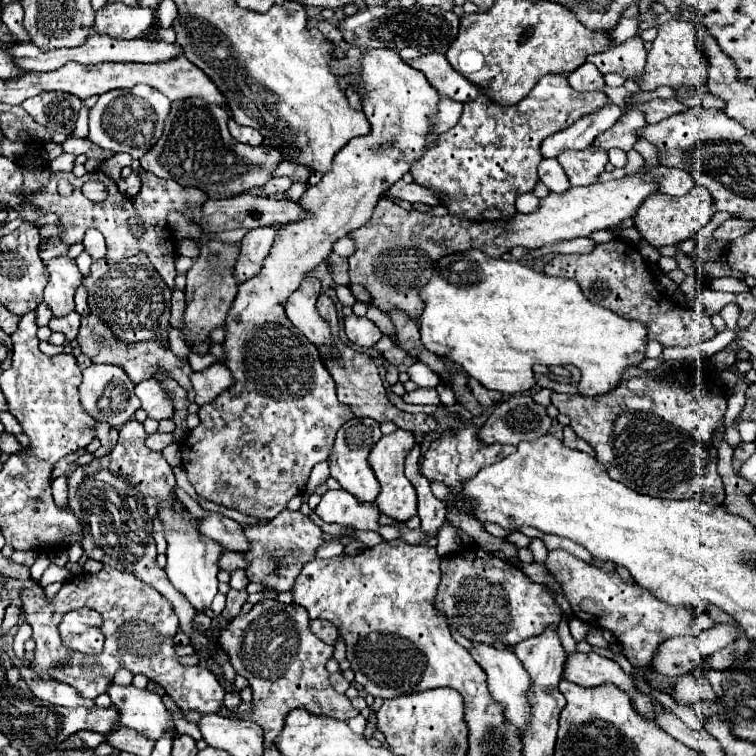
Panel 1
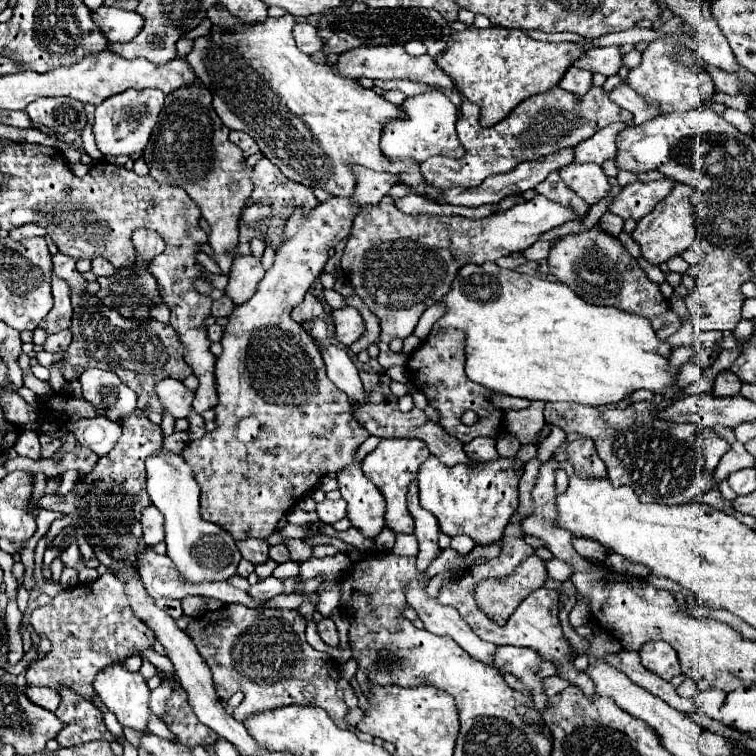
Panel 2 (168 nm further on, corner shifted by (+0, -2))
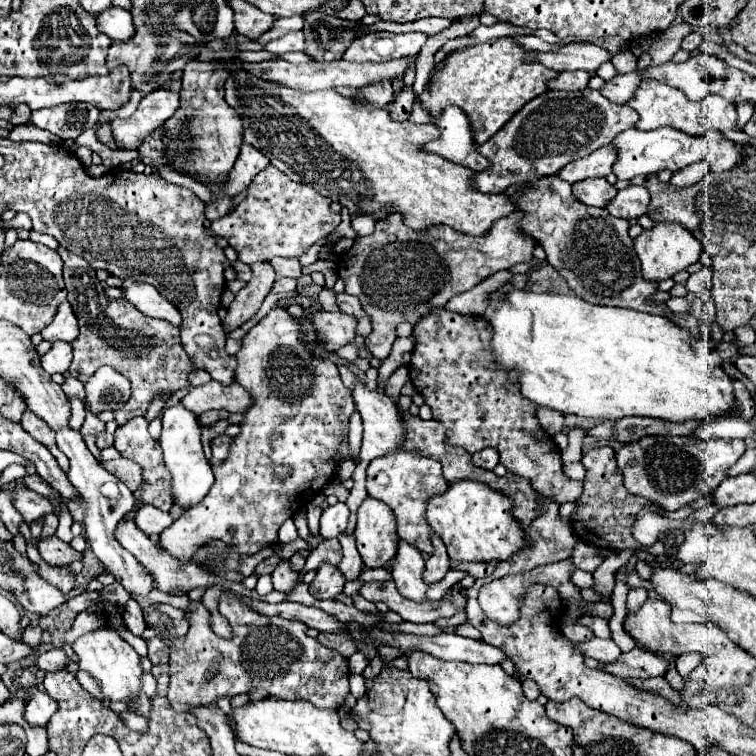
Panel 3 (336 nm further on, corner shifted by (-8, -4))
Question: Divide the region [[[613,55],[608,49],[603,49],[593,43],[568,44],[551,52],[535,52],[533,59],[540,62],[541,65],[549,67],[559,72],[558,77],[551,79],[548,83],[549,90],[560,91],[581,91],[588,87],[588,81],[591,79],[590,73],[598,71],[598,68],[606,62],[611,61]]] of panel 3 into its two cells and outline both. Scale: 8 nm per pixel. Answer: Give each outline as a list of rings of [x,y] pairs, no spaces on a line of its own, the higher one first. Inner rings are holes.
[[[593,43],[568,44],[551,52],[535,52],[533,59],[541,65],[562,71],[584,71],[594,73],[606,62],[611,61],[613,55],[608,49],[603,49]]]
[[[562,71],[548,83],[549,90],[581,91],[588,87],[591,75],[584,71]]]

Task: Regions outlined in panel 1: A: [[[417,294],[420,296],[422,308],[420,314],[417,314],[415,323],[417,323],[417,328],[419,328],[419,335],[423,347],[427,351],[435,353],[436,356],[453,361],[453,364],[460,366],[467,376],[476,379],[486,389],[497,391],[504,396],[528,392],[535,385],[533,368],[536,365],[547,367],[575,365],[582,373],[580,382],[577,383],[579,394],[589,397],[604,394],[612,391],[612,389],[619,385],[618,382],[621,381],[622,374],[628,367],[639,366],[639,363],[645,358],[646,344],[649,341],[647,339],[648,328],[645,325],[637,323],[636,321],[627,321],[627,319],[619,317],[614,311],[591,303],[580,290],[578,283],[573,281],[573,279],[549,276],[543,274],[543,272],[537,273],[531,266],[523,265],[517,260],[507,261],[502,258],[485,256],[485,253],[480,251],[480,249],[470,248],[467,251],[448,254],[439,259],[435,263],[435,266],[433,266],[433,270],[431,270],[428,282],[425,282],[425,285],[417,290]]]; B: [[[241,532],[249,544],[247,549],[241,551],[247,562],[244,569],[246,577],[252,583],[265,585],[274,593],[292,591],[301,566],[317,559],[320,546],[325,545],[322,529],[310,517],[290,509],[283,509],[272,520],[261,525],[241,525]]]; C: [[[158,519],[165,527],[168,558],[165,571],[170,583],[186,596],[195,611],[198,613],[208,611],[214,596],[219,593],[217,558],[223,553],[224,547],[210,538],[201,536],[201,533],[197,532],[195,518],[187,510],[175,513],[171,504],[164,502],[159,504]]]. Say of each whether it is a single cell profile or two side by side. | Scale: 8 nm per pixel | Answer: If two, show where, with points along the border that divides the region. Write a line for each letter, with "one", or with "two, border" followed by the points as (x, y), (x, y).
A: one
B: one
C: one

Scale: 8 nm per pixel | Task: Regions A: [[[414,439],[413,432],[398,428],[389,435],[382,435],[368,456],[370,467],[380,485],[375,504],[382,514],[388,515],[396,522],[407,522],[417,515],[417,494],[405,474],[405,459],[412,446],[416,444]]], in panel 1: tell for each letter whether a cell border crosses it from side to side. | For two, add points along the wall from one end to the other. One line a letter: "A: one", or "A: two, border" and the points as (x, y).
A: one

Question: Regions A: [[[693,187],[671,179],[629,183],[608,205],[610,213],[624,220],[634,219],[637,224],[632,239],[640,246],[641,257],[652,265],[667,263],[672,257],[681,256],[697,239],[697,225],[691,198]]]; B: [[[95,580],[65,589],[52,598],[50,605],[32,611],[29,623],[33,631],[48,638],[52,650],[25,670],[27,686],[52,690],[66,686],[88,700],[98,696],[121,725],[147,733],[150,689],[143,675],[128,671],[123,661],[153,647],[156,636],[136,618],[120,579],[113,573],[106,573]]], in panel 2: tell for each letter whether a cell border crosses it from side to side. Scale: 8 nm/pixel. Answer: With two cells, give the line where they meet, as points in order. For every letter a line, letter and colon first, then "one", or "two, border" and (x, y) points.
A: two, border (675, 182), (667, 194), (637, 222)
B: two, border (122, 662), (109, 663), (95, 675), (91, 686), (97, 695)

